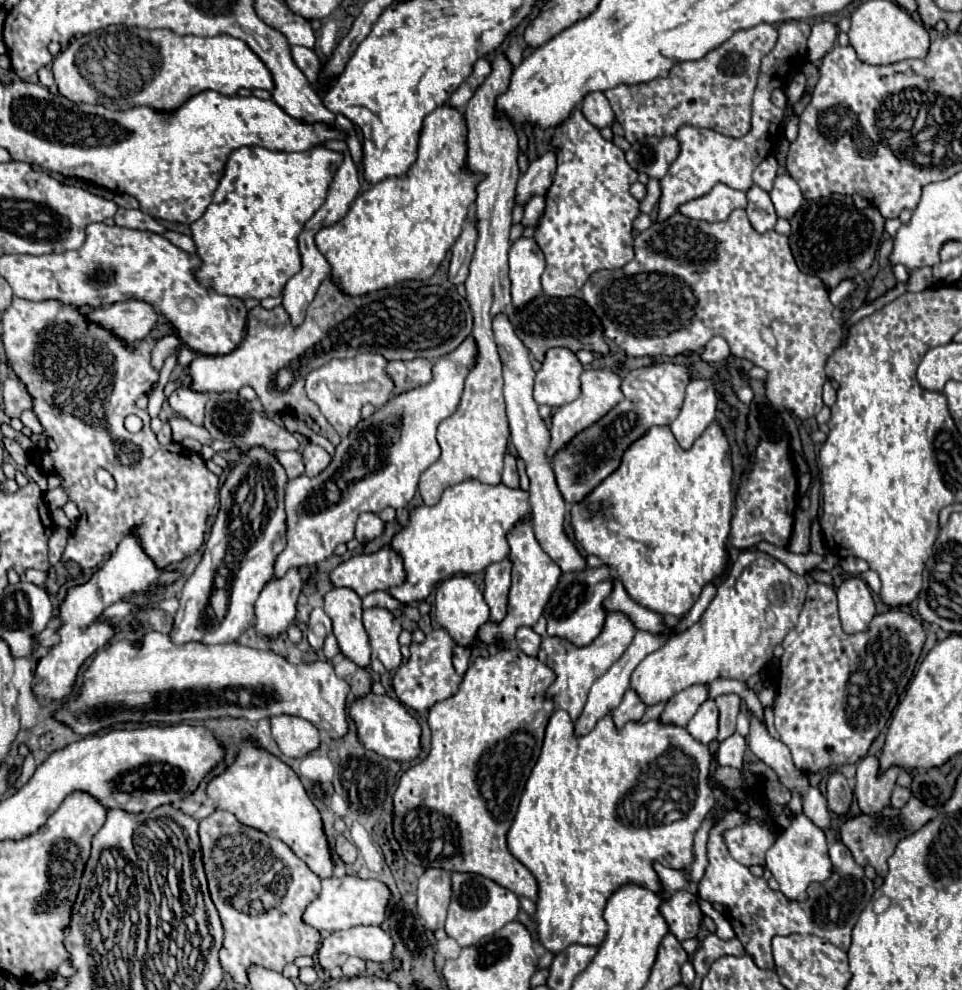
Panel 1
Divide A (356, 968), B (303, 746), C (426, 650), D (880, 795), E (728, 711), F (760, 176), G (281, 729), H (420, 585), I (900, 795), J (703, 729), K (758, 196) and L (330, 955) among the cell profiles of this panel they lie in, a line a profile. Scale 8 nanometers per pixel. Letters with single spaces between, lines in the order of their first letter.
A
B G
C
D
E
F
H
I
J
K
L

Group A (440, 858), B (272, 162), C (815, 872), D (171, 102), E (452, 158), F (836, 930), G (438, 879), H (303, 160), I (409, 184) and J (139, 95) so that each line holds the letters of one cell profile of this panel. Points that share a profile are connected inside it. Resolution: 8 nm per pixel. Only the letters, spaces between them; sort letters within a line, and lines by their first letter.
A
B H
C
D J
E I
F
G

